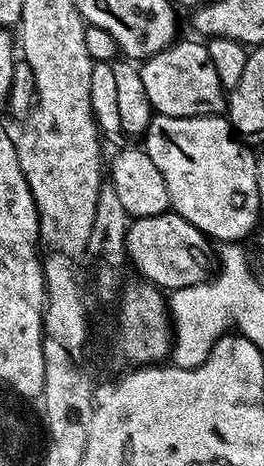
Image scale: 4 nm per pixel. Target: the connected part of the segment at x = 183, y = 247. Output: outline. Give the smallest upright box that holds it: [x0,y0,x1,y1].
[126,211,202,291]

